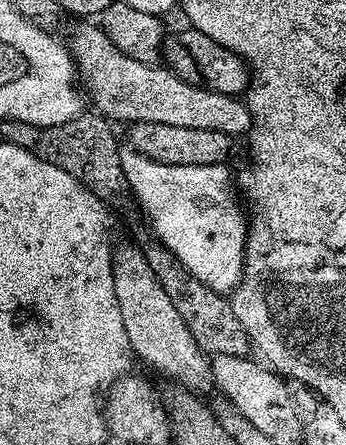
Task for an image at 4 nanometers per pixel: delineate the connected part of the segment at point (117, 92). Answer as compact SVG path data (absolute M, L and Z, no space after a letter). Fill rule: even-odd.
M87 19L80 20L78 24L79 26L71 33L71 41L69 40L71 58L75 60L75 68L90 104L91 101L95 104L92 105L94 112L106 117L108 121L112 123L118 123L118 121L169 123L169 127L193 127L201 131L221 131L228 135L246 134L250 130L251 113L238 96L221 95L217 91L209 91L205 87L185 83L185 79L181 79L166 67L137 63L137 59L125 55L125 51L113 47L113 39L109 39L98 24Z

